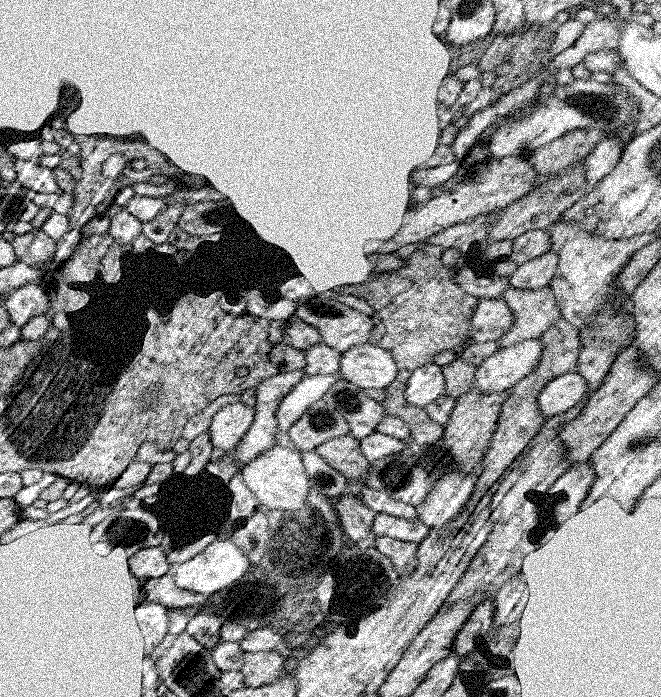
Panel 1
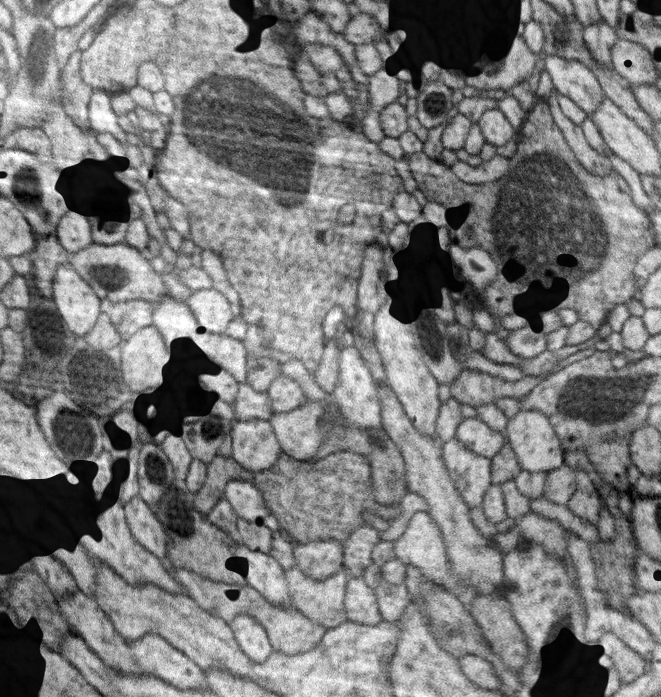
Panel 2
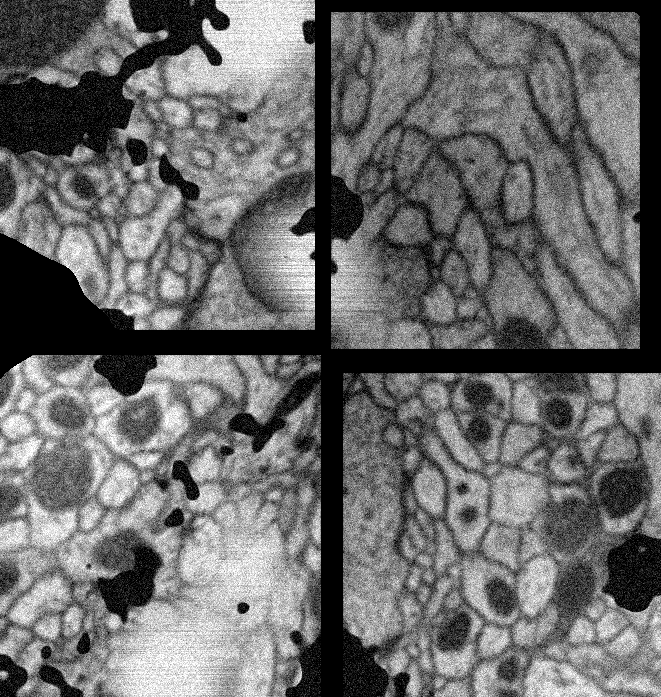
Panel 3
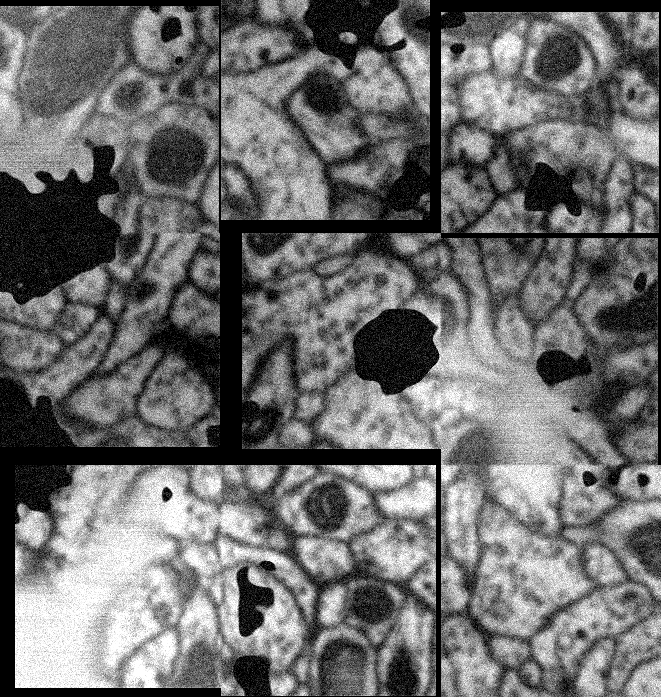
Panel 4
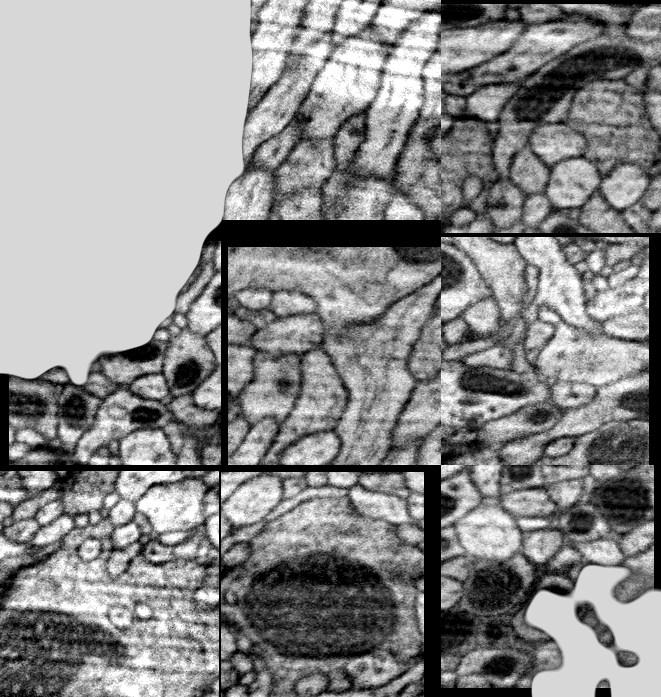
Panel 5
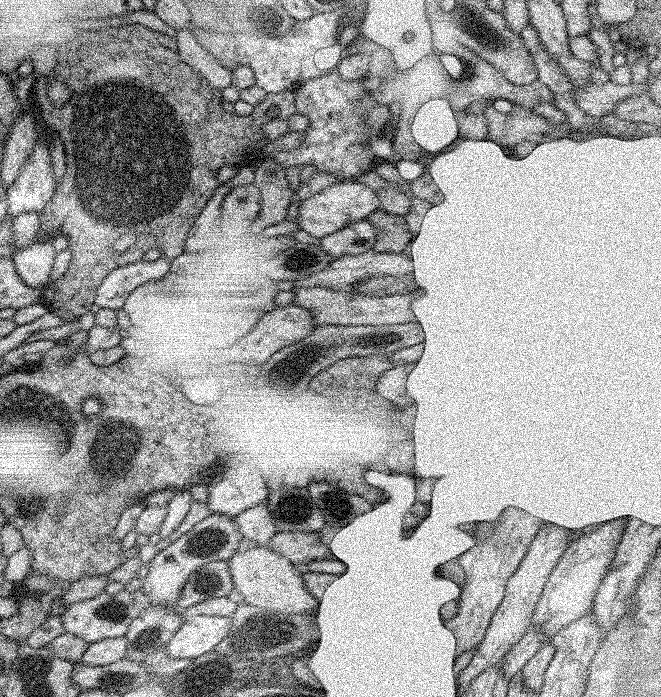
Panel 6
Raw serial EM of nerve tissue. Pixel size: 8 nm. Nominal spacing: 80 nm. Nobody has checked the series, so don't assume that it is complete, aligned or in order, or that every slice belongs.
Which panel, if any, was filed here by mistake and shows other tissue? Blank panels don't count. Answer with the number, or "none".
4

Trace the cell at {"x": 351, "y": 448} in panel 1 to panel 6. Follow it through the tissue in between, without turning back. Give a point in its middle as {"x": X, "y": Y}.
{"x": 297, "y": 547}

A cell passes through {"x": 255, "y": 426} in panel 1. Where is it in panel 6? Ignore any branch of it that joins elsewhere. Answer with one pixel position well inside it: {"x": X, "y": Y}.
{"x": 214, "y": 537}

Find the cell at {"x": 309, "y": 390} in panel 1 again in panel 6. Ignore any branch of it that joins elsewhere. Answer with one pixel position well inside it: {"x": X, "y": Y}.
{"x": 256, "y": 523}

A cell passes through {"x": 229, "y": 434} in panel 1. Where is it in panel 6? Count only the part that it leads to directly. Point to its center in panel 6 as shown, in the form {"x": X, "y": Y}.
{"x": 244, "y": 486}

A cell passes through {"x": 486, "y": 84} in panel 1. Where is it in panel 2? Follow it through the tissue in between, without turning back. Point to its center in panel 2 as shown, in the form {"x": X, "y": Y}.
{"x": 613, "y": 566}

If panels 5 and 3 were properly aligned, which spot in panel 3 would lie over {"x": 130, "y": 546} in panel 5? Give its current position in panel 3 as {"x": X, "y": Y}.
{"x": 223, "y": 125}

